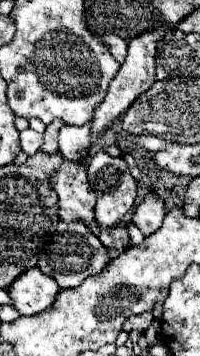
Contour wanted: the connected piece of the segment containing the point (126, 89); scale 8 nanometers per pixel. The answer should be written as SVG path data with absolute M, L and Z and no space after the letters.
M158 27L156 31L144 33L144 35L132 39L132 41L128 43L128 57L126 57L126 61L122 63L122 67L120 67L120 71L116 73L116 77L110 81L108 95L106 95L104 101L102 101L100 105L96 105L96 109L94 109L94 115L92 115L92 121L90 121L90 125L92 125L92 139L98 139L104 131L108 131L108 129L114 125L114 121L116 121L118 117L122 117L122 115L126 113L126 109L128 109L140 95L144 95L144 93L152 87L152 83L156 81L156 75L154 75L156 41L160 41L160 37L164 35L166 29L168 29L168 27Z

